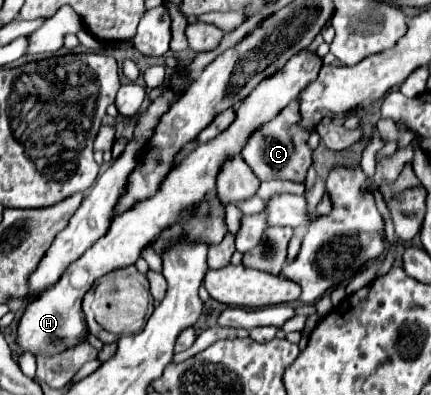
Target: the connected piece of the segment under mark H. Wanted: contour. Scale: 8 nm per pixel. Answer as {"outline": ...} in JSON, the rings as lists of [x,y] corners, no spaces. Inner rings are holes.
{"outline":[[[300,51],[296,57],[292,57],[288,61],[288,65],[284,65],[284,69],[280,69],[276,75],[264,79],[242,101],[240,109],[236,111],[234,123],[226,131],[222,131],[212,141],[198,145],[196,151],[192,151],[182,163],[178,163],[172,169],[172,173],[168,173],[168,177],[164,179],[164,185],[160,187],[160,191],[154,197],[150,197],[148,201],[140,201],[138,205],[128,209],[128,213],[114,217],[108,233],[104,237],[100,237],[100,241],[96,241],[96,245],[92,245],[78,261],[74,261],[64,271],[60,281],[56,285],[52,285],[52,289],[46,289],[40,297],[36,297],[34,301],[28,303],[28,307],[24,309],[24,315],[20,317],[18,327],[16,327],[18,345],[24,351],[30,351],[32,355],[52,357],[52,355],[58,355],[58,353],[70,349],[72,345],[86,341],[88,325],[86,325],[84,311],[82,311],[82,297],[92,287],[92,283],[114,269],[134,265],[138,255],[142,253],[142,249],[162,229],[166,229],[168,225],[174,225],[180,219],[182,211],[192,209],[204,197],[208,197],[212,191],[216,191],[216,177],[218,177],[220,169],[224,167],[224,163],[228,159],[240,155],[240,151],[248,143],[250,135],[256,129],[260,129],[260,125],[270,123],[290,101],[294,101],[300,95],[300,91],[318,77],[320,67],[322,67],[322,59],[316,53]]]}

